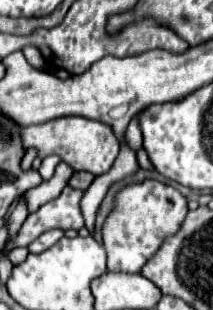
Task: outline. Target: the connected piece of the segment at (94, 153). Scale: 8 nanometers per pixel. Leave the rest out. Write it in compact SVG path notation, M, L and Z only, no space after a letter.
M64 116L64 118L54 118L38 126L26 126L20 130L20 140L22 140L24 150L36 148L38 158L56 154L64 164L74 168L74 172L86 170L86 172L92 172L94 176L108 172L120 150L118 138L108 126L104 126L104 122L88 120L80 116Z

